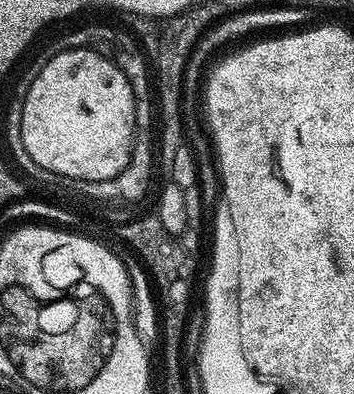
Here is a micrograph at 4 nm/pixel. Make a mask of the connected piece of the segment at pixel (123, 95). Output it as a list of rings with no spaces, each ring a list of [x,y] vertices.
[[[67,49],[50,59],[42,71],[38,73],[38,77],[34,79],[34,83],[30,83],[29,90],[26,91],[24,106],[22,107],[22,142],[26,147],[27,154],[34,163],[42,169],[48,169],[50,172],[56,172],[58,176],[68,176],[74,179],[82,180],[110,180],[118,175],[127,167],[128,160],[131,159],[132,142],[135,139],[135,103],[136,97],[131,89],[131,83],[127,81],[126,75],[116,66],[113,58],[103,57],[102,54],[96,53],[92,49]]]

